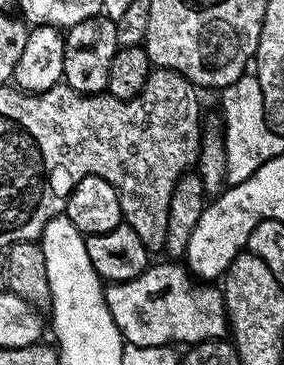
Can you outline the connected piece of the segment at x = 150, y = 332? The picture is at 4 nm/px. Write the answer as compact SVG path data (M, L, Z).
M166 261L148 265L146 270L131 281L114 282L104 287L106 306L122 332L124 341L138 347L159 347L176 344L175 342L187 342L186 345L192 346L198 342L224 339L229 332L229 323L222 289L213 284L195 284L190 271L182 263Z

